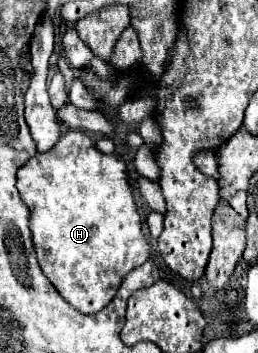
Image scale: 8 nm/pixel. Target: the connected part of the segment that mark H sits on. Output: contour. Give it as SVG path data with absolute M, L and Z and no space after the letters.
M68 130L64 132L58 142L46 150L46 152L38 152L36 156L32 156L20 170L18 170L18 184L16 184L24 204L28 206L30 210L30 230L32 230L32 238L34 238L34 248L36 248L36 254L38 254L38 262L40 262L40 268L42 272L46 274L46 278L52 282L52 286L60 292L60 296L70 304L74 306L78 312L82 314L94 314L98 310L102 310L106 304L112 302L112 298L116 296L120 284L122 284L122 278L142 266L148 258L150 258L150 246L142 234L142 228L140 228L140 214L136 210L136 202L134 202L134 196L132 196L132 188L128 184L128 176L126 176L126 164L116 156L116 154L102 154L96 144L92 142L92 138L88 138L84 132L80 130Z

